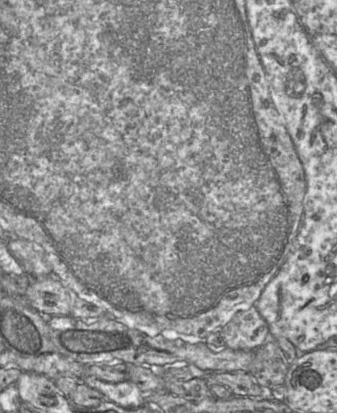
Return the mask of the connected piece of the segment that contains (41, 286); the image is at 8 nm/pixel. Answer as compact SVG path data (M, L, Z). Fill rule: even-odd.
M52 275L31 279L24 297L33 309L43 316L70 315L72 294Z

